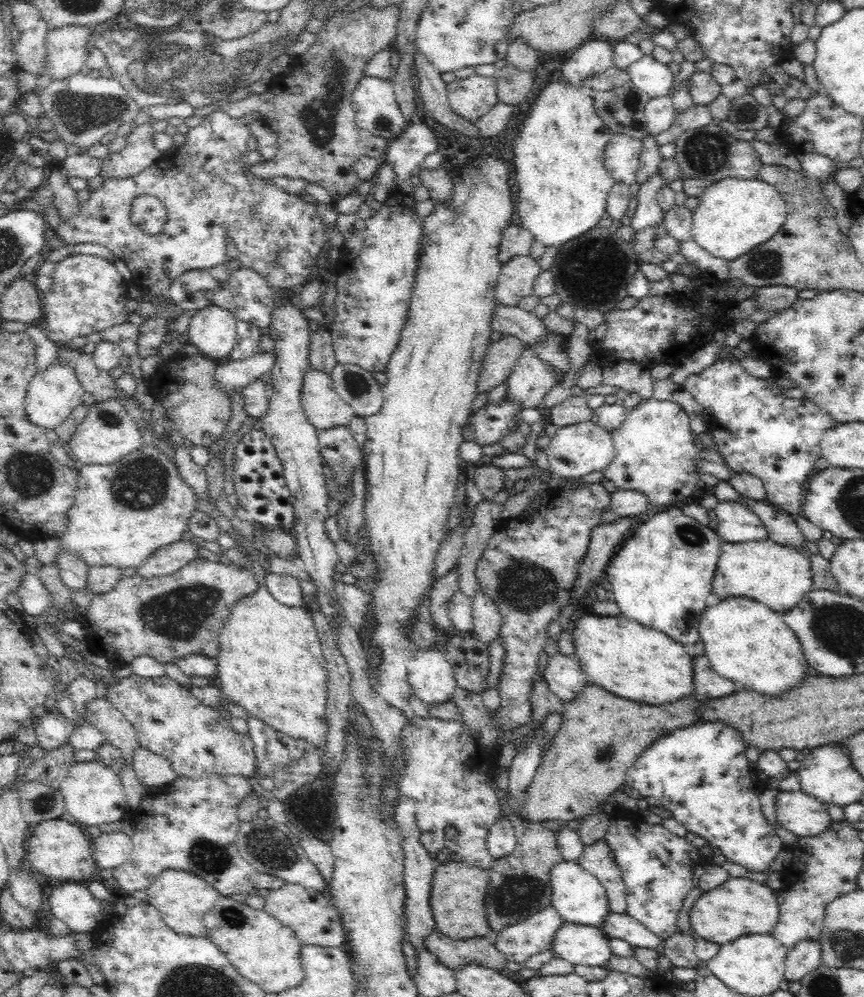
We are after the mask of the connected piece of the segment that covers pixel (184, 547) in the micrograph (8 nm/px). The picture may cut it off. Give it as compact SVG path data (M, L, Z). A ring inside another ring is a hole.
M178 541L164 545L136 567L136 575L147 579L168 576L204 554L202 545L198 541Z

